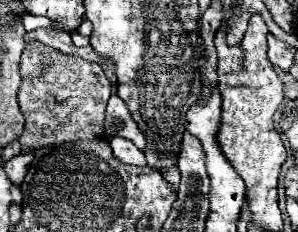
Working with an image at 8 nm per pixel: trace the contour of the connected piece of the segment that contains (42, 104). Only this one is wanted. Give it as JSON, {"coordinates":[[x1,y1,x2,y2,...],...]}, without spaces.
{"coordinates":[[31,41,23,49,19,71,19,107,25,115,25,129,19,137,23,151,103,137,105,107,113,87,97,63,61,53,39,41]]}

